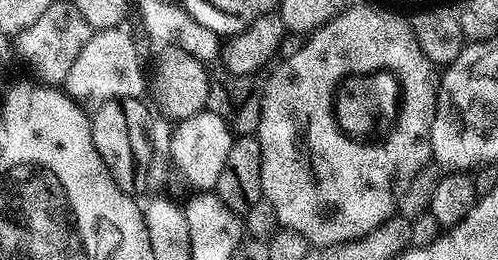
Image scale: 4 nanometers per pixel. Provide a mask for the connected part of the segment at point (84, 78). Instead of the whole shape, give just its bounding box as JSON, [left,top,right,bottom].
[63,26,144,105]

